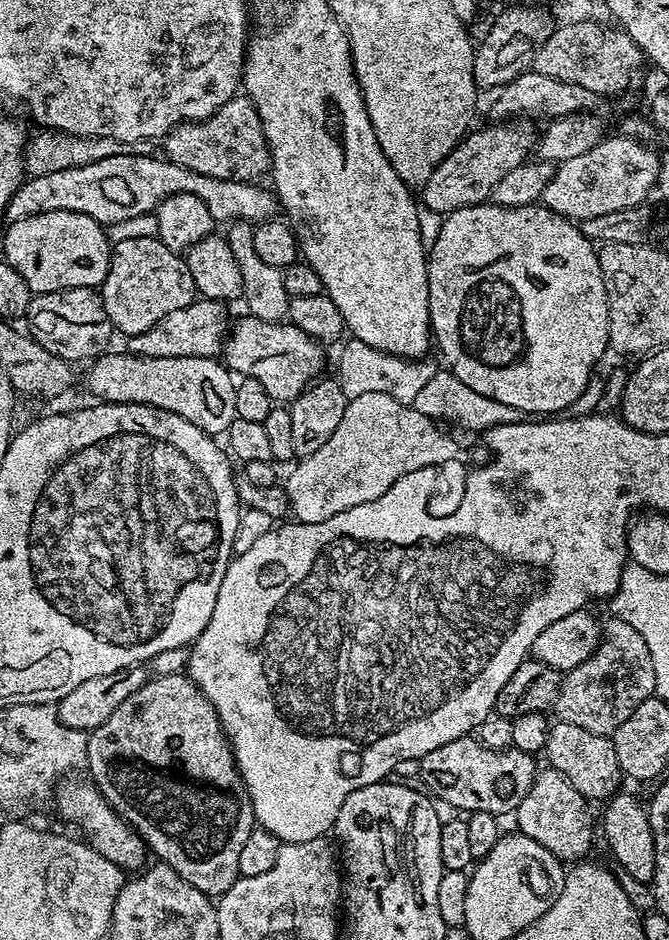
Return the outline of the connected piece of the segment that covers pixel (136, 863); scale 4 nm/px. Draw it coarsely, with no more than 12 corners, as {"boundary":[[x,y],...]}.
{"boundary":[[92,781],[57,787],[61,816],[128,872],[147,865],[144,837]]}

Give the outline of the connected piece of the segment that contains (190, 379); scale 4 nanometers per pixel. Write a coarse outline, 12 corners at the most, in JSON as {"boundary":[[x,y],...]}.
{"boundary":[[211,356],[95,357],[97,401],[149,404],[209,434],[236,420],[233,373]]}

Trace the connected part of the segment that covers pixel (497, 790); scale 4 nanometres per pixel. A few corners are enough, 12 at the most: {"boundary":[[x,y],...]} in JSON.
{"boundary":[[466,735],[418,761],[423,787],[464,814],[515,813],[533,753]]}

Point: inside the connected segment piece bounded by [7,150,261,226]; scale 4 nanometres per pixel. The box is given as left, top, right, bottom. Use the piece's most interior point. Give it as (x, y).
(112, 190)

